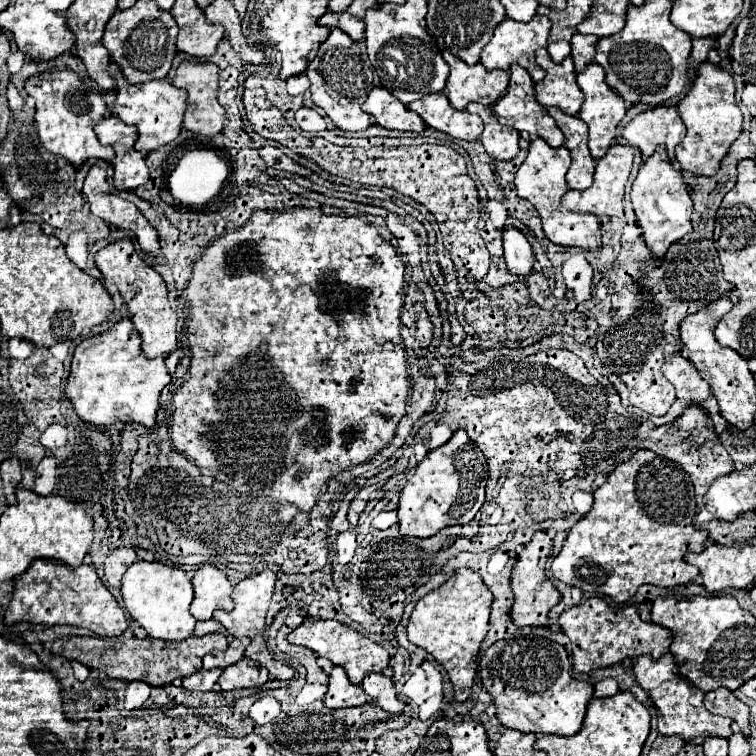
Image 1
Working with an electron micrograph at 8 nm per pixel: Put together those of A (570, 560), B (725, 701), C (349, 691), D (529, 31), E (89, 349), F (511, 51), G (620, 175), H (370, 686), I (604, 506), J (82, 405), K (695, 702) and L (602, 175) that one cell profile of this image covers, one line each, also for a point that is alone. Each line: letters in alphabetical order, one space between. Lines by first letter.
A I
B
C
D F
E J
G L
H
K

